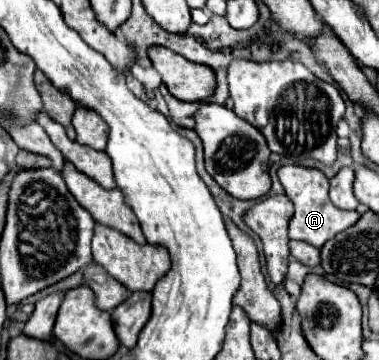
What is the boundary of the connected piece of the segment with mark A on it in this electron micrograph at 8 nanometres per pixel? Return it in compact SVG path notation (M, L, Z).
M284 165L278 169L278 179L284 187L286 197L290 197L290 201L294 203L294 217L290 219L290 229L288 229L290 239L300 239L314 247L322 247L334 235L342 233L360 219L358 211L342 211L334 207L334 203L330 203L328 179L320 169L302 165Z

